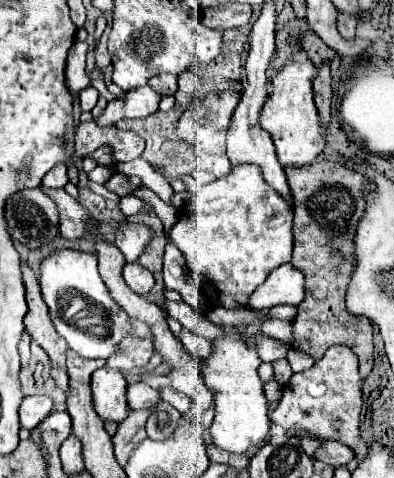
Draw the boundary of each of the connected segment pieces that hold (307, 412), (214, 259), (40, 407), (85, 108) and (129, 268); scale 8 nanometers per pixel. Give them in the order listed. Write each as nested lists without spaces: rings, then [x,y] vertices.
[[[346,346],[330,348],[324,358],[316,360],[312,368],[294,374],[284,386],[278,408],[270,414],[270,422],[282,426],[286,432],[306,432],[322,440],[346,442],[362,460],[366,444],[360,438],[360,412],[362,412],[362,378],[358,374],[358,358]]]
[[[254,164],[232,168],[228,176],[206,184],[194,194],[194,202],[187,203],[187,209],[180,211],[184,216],[164,232],[164,238],[178,246],[198,286],[206,287],[200,289],[203,294],[213,300],[218,298],[222,308],[248,308],[250,294],[274,268],[292,258],[292,206],[274,188],[266,186],[262,172]]]
[[[28,396],[28,398],[24,398],[20,408],[18,408],[20,428],[32,430],[50,412],[52,412],[52,400],[50,398],[46,398],[46,396]]]
[[[88,86],[88,88],[80,90],[78,98],[80,98],[80,108],[82,108],[82,112],[90,112],[90,110],[96,106],[96,100],[98,100],[98,90],[96,90],[94,86]]]
[[[126,264],[122,270],[122,276],[124,276],[126,284],[130,286],[130,290],[136,294],[146,294],[154,286],[152,272],[140,264]]]

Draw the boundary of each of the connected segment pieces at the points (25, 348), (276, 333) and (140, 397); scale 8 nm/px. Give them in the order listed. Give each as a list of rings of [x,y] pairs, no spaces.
[[[22,332],[22,338],[18,342],[18,354],[20,354],[20,362],[22,364],[26,364],[30,360],[30,342],[32,342],[30,334],[28,332]]]
[[[270,320],[268,324],[264,324],[264,334],[290,346],[290,342],[292,342],[292,322],[290,320]]]
[[[134,382],[126,388],[126,402],[130,410],[142,410],[152,408],[160,400],[160,394],[156,388],[152,388],[146,382]]]

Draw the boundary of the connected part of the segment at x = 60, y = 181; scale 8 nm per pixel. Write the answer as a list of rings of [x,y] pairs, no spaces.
[[[56,164],[56,166],[42,178],[42,184],[48,186],[48,188],[64,188],[66,182],[68,182],[68,176],[66,176],[66,166],[64,166],[64,164]]]

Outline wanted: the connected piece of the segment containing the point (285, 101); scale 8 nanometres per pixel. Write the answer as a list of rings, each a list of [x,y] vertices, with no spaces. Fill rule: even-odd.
[[[312,62],[284,66],[278,72],[278,76],[272,80],[274,90],[266,98],[264,108],[260,112],[258,124],[272,136],[282,166],[292,166],[292,168],[308,166],[318,158],[318,154],[326,146],[326,132],[318,118],[318,110],[314,106],[314,96],[312,96],[314,70],[316,66]]]

